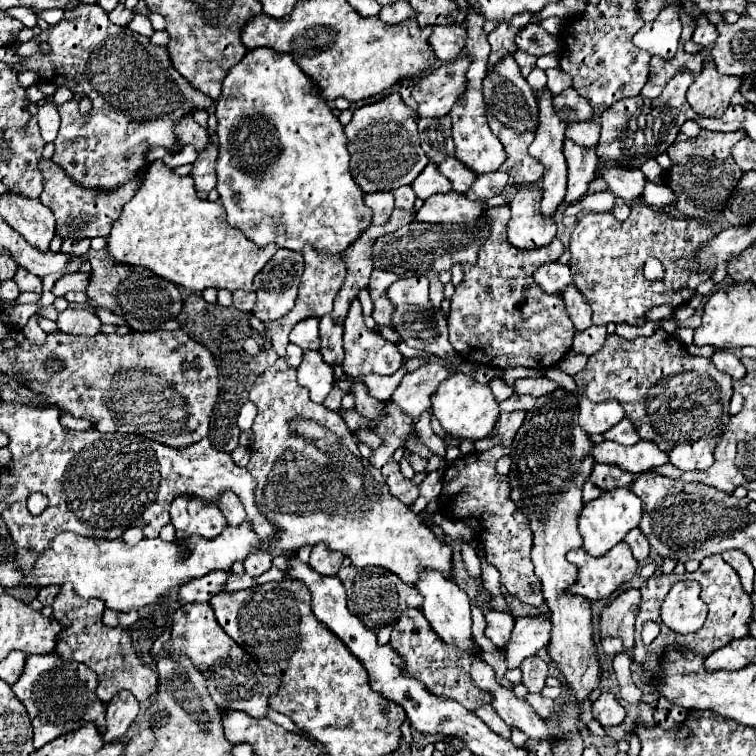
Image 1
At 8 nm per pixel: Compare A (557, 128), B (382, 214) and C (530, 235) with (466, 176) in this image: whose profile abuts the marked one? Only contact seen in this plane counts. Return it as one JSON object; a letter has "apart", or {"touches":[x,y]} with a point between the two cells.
{"A":"apart","B":"apart","C":"apart"}

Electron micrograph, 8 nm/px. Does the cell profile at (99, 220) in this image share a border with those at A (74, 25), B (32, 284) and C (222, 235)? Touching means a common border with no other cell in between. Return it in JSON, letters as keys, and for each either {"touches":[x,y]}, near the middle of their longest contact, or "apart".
{"A":{"touches":[93,187]},"B":"apart","C":{"touches":[127,202]}}

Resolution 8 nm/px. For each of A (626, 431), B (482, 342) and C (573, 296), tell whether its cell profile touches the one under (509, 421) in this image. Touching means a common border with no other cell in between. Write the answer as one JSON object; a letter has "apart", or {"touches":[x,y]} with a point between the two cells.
{"A":"apart","B":"apart","C":"apart"}

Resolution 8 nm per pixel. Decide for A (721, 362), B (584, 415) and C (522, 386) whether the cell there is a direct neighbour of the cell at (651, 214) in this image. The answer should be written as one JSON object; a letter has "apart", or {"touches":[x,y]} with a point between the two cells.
{"A":"apart","B":"apart","C":"apart"}

